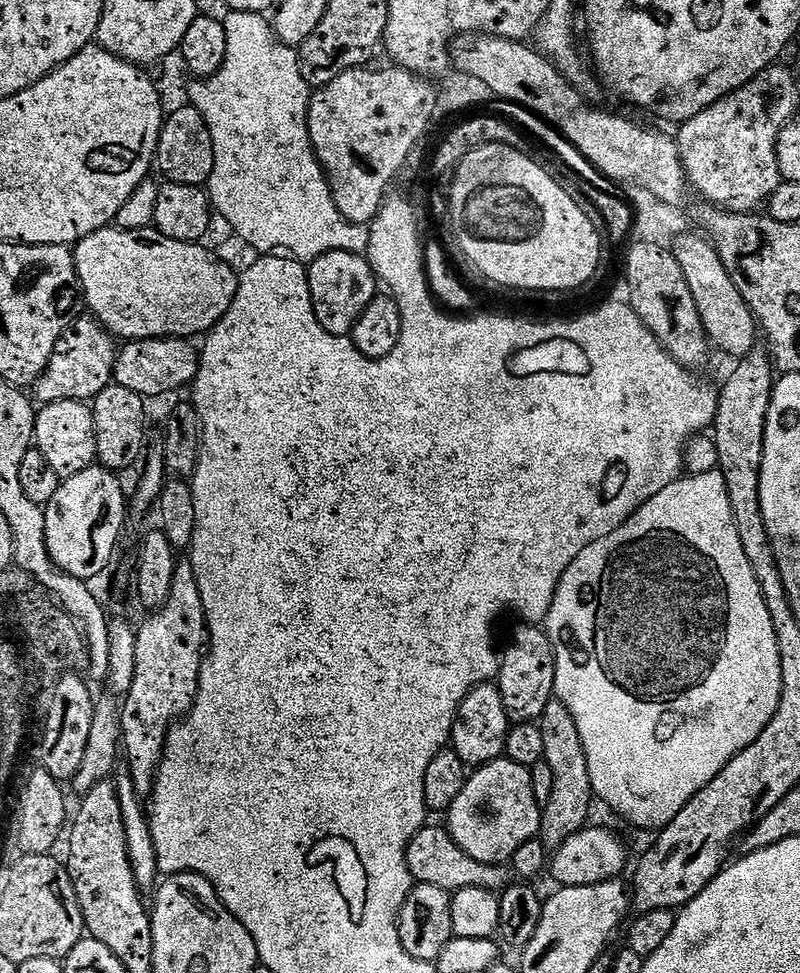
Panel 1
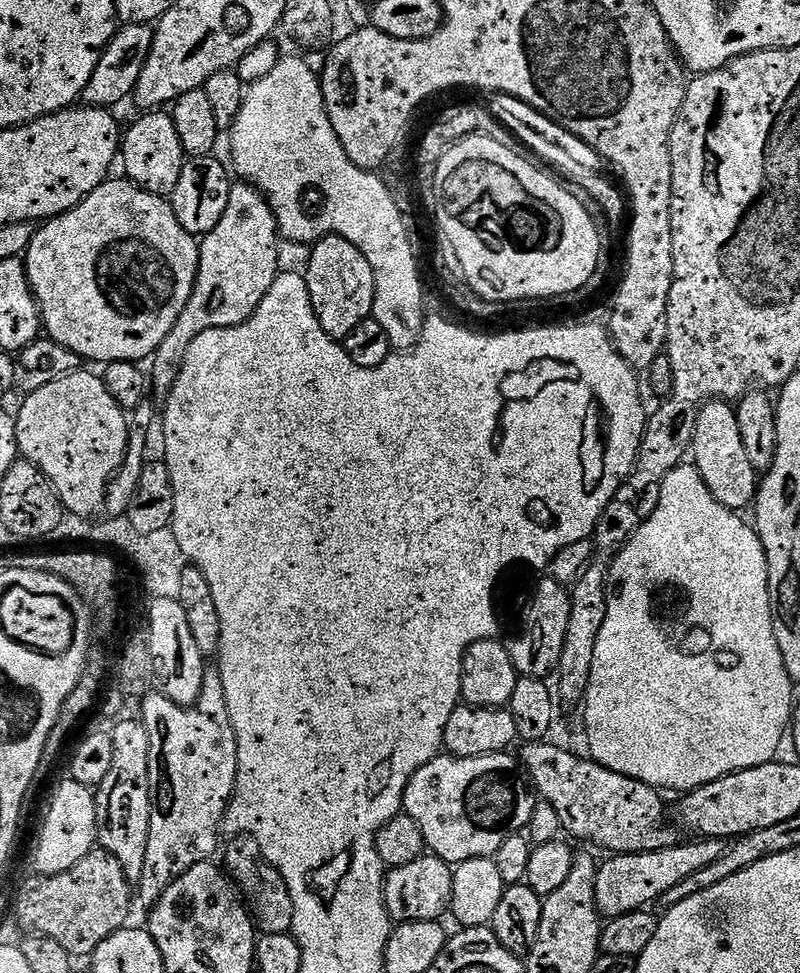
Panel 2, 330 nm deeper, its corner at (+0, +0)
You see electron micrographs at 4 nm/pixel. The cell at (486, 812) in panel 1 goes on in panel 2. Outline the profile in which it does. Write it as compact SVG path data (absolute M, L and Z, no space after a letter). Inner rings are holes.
M508 752L474 758L441 754L412 775L404 791L403 811L416 823L418 830L422 830L427 851L455 866L474 858L495 857L511 836L529 827L537 801L517 757L515 760Z

